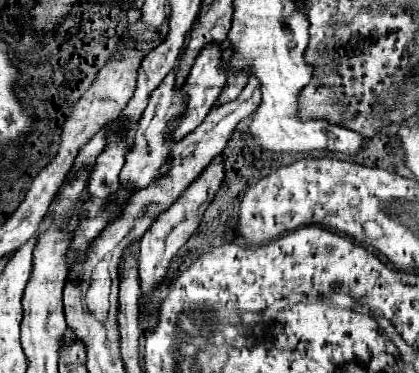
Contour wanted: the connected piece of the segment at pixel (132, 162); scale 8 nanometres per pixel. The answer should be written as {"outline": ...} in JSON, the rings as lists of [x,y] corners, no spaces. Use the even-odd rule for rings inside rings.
{"outline":[[[175,70],[167,74],[163,84],[157,90],[153,90],[149,98],[149,106],[145,108],[145,114],[133,138],[133,150],[129,150],[129,158],[125,158],[125,170],[121,170],[121,182],[125,182],[125,186],[139,186],[139,188],[149,186],[157,178],[157,170],[161,170],[161,166],[167,162],[171,142],[165,144],[165,130],[169,130],[169,122],[173,122],[173,118],[181,116],[179,112],[183,112],[181,110],[183,94],[173,86],[173,80],[175,80]]]}

